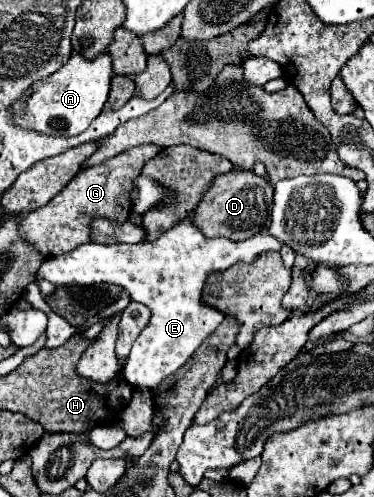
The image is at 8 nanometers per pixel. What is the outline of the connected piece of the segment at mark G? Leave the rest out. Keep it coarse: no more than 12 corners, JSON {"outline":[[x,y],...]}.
{"outline":[[158,146],[80,170],[18,224],[48,258],[90,242],[92,220],[124,224],[128,190]]}

